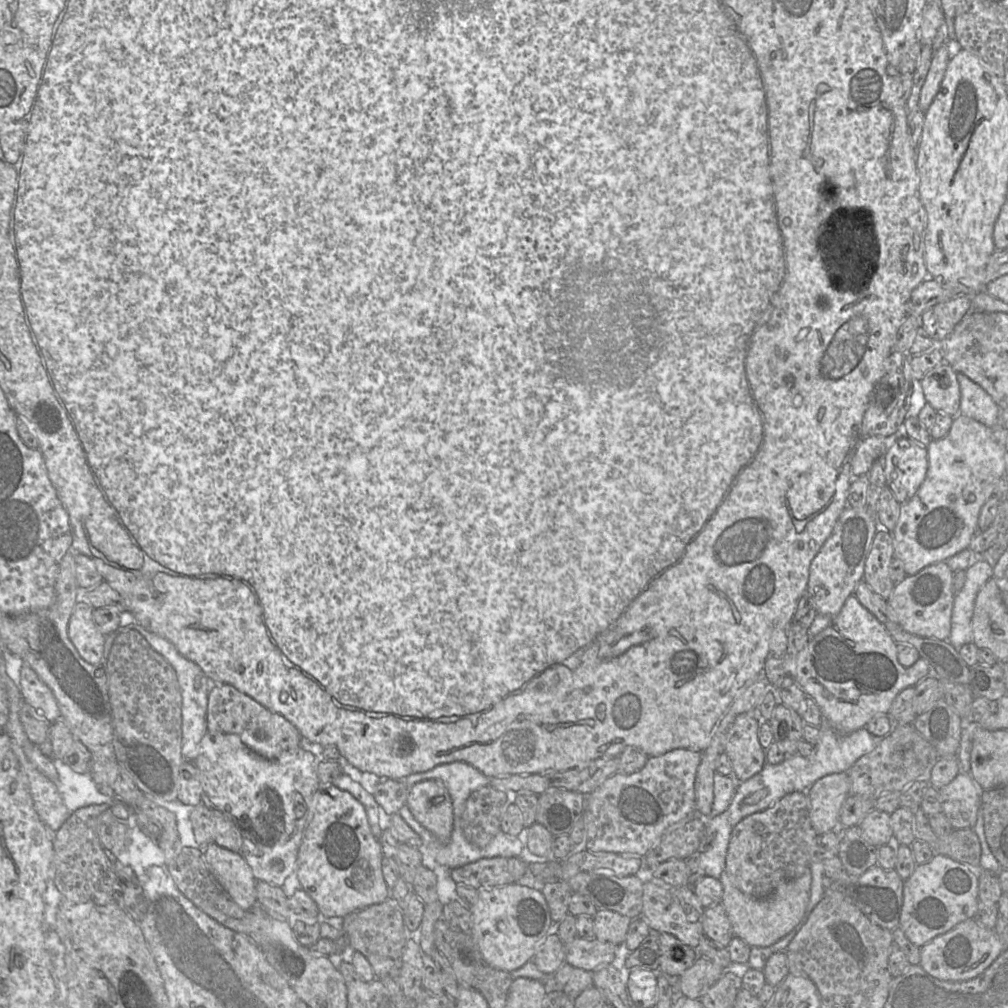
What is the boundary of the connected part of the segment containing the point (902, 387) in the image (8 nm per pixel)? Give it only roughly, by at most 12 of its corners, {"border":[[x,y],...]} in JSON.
{"border":[[893,350],[875,383],[862,437],[903,429],[913,393],[909,354]]}

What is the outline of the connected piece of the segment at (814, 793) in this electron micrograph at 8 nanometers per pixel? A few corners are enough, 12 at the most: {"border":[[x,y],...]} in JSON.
{"border":[[849,771],[828,774],[808,790],[818,836],[840,827]]}

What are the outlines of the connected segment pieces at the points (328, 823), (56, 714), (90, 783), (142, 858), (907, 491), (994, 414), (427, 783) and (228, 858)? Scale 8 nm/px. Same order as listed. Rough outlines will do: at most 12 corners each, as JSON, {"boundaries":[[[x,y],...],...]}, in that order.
{"boundaries":[[[322,785],[296,861],[320,919],[388,899],[363,804]],[[28,664],[20,691],[47,722],[61,718],[52,690]],[[51,759],[55,785],[69,811],[92,804],[113,805],[91,772],[77,773],[62,759]],[[129,806],[129,843],[115,857],[143,885],[149,867],[166,868],[160,847]],[[906,436],[883,457],[886,487],[905,503],[923,483],[927,448]],[[962,373],[960,413],[989,428],[1001,428],[1001,409]],[[440,780],[410,786],[407,806],[442,844],[453,804]],[[210,843],[206,865],[242,909],[257,905],[242,855]]]}

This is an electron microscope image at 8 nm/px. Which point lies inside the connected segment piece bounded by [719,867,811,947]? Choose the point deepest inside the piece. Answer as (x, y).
(761, 922)

